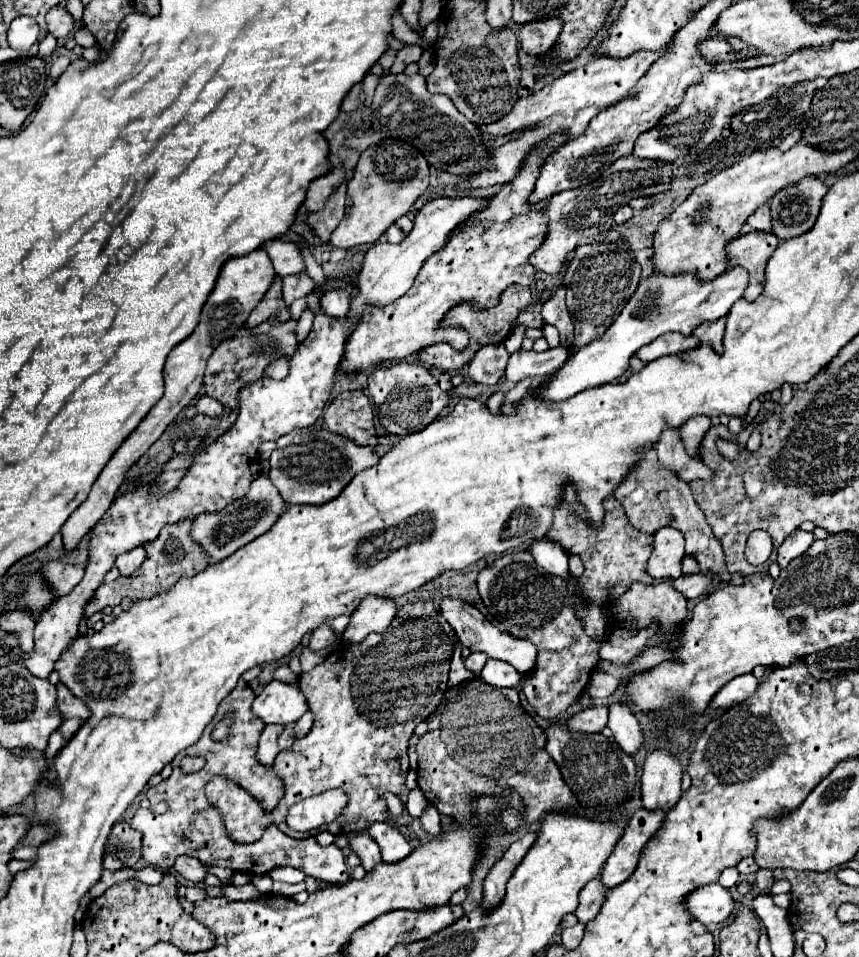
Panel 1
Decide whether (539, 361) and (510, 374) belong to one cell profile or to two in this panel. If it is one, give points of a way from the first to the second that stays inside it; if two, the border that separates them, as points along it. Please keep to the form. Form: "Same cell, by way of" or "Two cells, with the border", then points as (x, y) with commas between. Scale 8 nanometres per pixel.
Same cell, by way of (524, 364)

